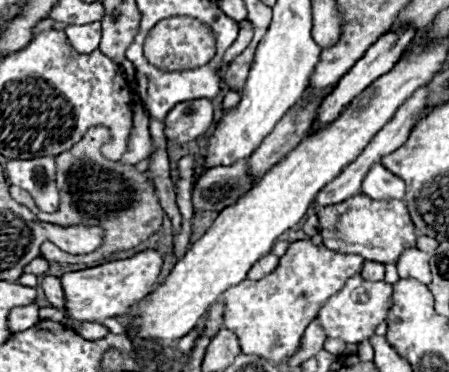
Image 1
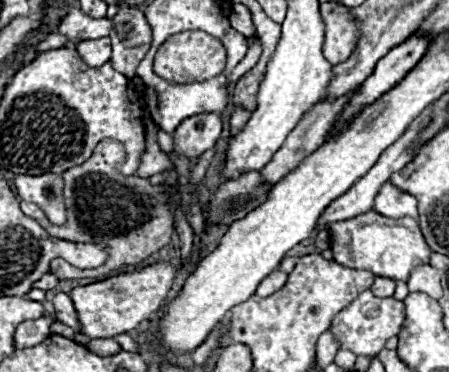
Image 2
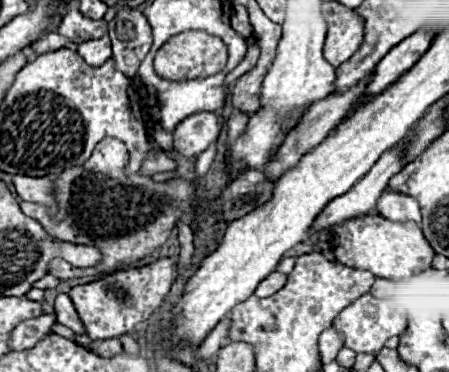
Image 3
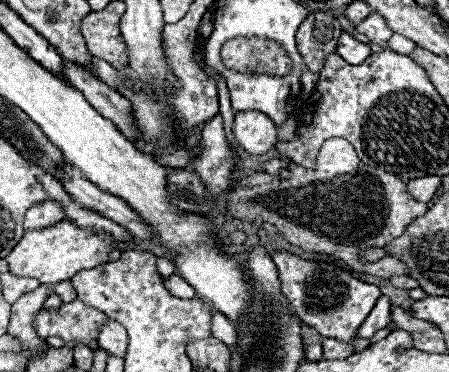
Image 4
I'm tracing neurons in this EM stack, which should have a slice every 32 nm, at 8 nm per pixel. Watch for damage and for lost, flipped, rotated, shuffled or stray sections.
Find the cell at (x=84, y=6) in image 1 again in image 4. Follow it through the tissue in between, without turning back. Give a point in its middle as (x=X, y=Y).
(x=375, y=29)

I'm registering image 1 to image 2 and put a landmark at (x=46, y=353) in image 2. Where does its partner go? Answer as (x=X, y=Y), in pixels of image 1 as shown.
(x=36, y=338)

